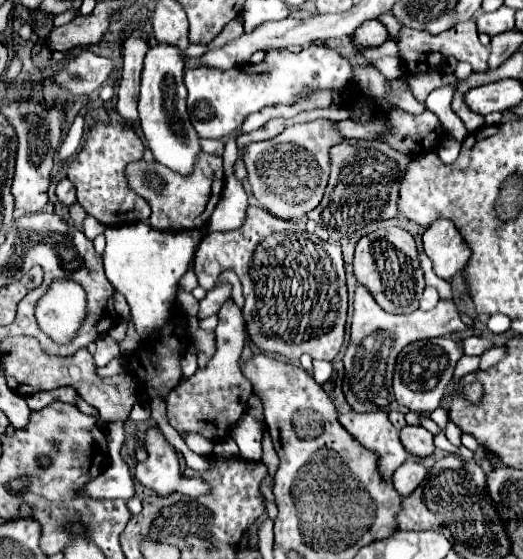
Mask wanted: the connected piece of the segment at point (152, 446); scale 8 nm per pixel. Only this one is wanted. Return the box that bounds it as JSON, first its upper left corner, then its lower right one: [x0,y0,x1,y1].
[134,425,210,495]

